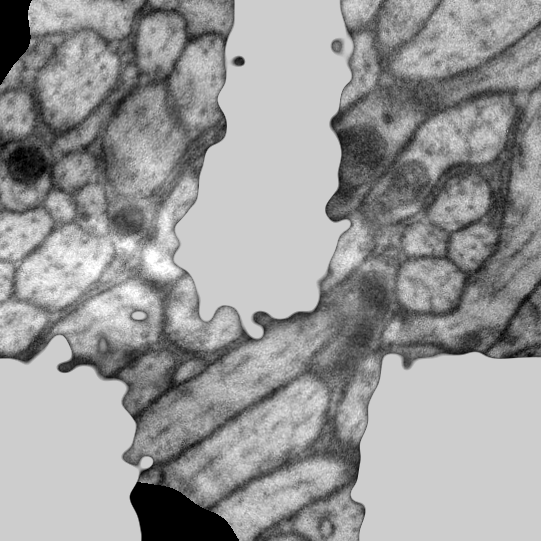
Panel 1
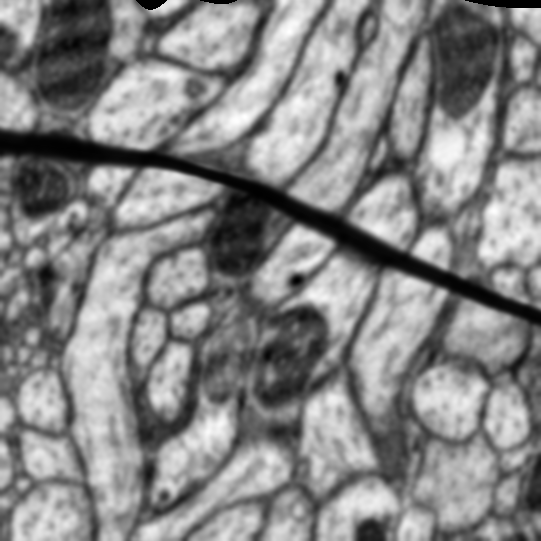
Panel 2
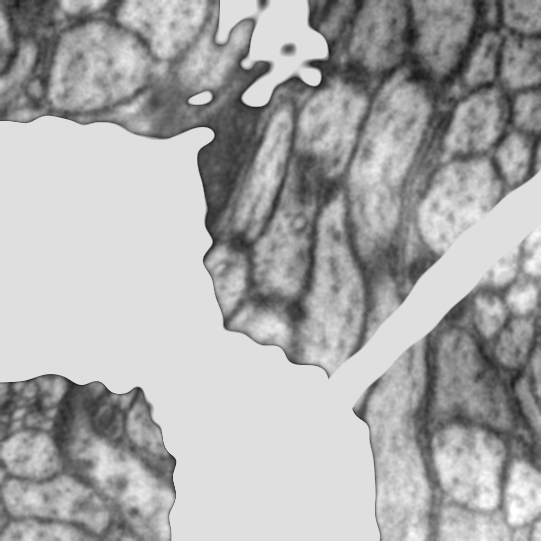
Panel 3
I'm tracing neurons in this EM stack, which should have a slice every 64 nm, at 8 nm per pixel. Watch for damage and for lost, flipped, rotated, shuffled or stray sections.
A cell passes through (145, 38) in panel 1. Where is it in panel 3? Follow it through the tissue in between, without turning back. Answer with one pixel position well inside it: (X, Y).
(526, 494)

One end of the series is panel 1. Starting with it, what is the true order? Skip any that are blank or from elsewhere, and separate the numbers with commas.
1, 2, 3

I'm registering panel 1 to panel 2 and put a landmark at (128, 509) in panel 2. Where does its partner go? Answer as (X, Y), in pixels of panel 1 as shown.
(540, 114)

